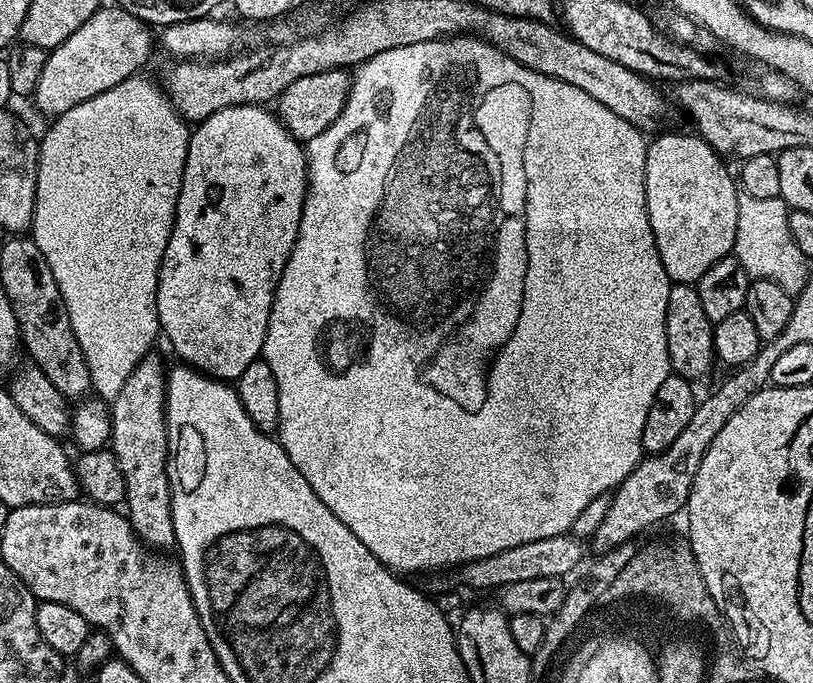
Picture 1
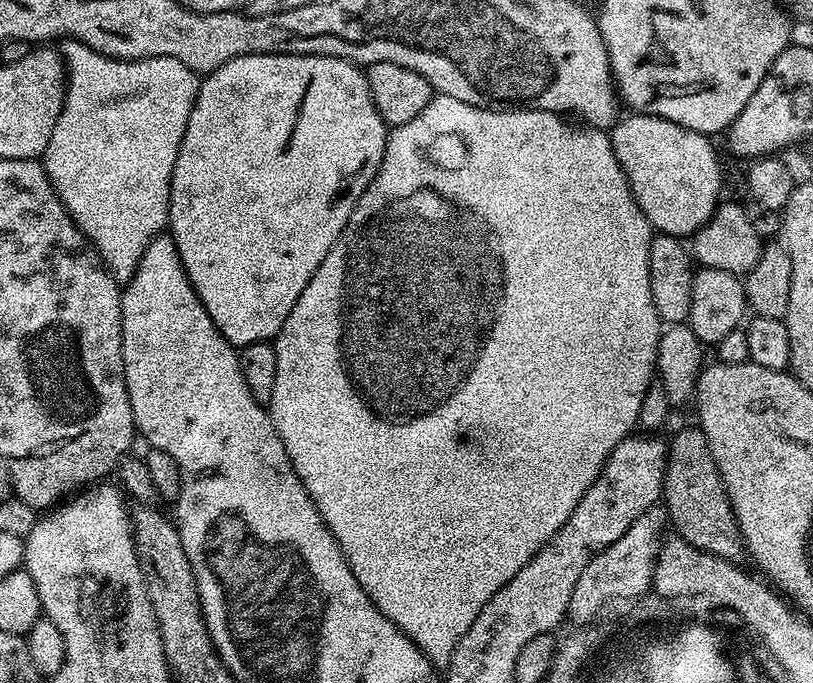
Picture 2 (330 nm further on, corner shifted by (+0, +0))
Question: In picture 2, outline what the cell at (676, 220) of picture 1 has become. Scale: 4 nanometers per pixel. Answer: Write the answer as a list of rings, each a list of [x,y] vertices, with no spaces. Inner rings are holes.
[[[631,113],[621,117],[612,126],[609,136],[612,149],[619,160],[620,168],[627,176],[635,201],[646,214],[653,229],[663,235],[681,238],[695,235],[695,232],[712,217],[720,202],[718,196],[722,186],[722,172],[718,156],[709,142],[711,139],[703,133],[690,131],[689,128],[644,113]]]

